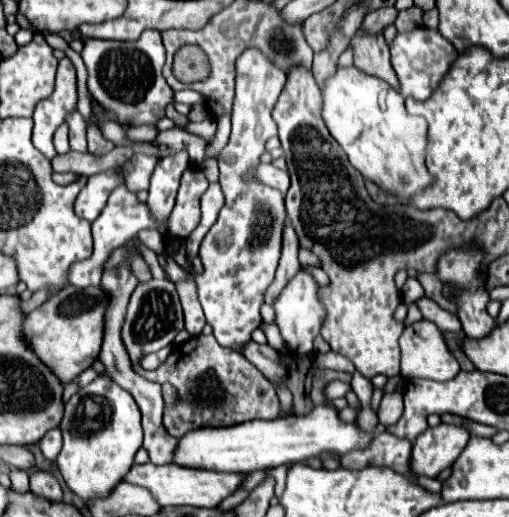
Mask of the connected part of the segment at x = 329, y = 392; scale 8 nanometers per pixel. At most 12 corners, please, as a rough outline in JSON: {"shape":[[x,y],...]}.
{"shape":[[330,381],[324,389],[328,401],[344,397],[348,383]]}

